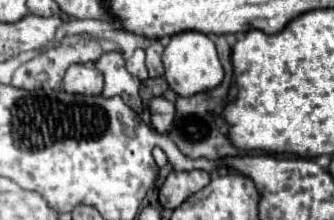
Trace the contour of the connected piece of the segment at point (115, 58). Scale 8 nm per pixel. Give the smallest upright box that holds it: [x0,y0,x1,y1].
[95,52,143,114]

